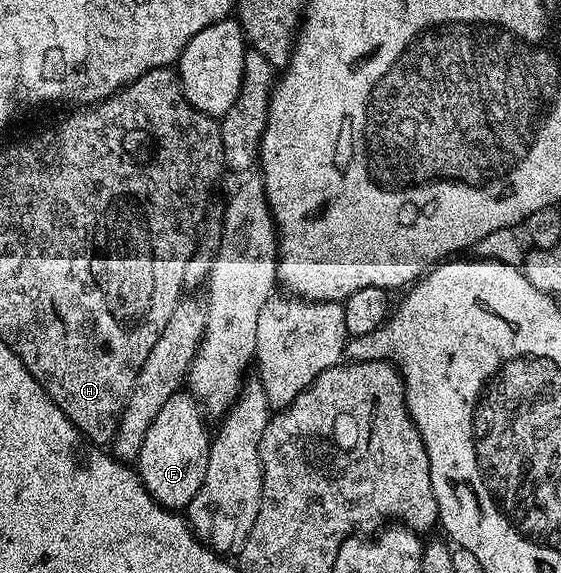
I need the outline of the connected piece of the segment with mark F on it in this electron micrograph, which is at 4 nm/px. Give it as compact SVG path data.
M190 392L174 393L169 403L161 407L157 419L149 423L149 431L145 431L145 443L141 443L137 472L143 480L143 486L153 500L172 511L186 510L205 479L212 438L209 429L207 433L202 416L200 402L193 399Z

